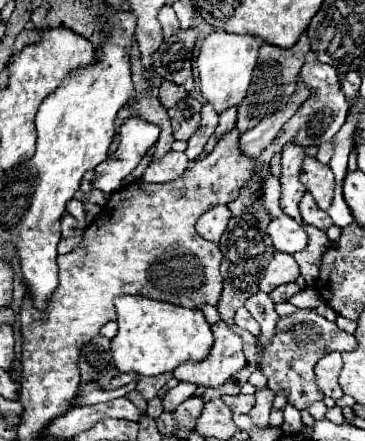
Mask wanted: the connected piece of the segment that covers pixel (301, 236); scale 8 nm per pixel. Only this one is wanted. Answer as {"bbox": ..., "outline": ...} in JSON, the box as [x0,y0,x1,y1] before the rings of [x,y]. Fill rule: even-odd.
{"bbox":[268,215,308,253],"outline":[[[288,215],[272,219],[268,225],[268,235],[272,239],[274,249],[282,251],[282,253],[298,253],[308,243],[308,237],[306,237],[302,225],[298,225]]]}

